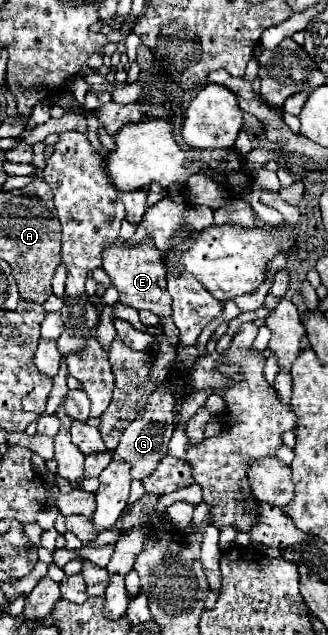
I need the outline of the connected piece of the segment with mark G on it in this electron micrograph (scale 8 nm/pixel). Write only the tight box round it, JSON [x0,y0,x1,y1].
[113,388,173,481]

